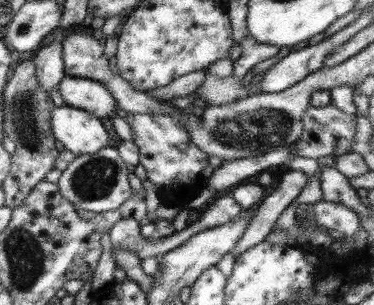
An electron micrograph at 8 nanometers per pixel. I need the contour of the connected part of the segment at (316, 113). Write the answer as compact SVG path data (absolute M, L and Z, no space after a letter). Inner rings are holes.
M309 105L300 114L302 130L299 138L290 144L294 156L303 156L303 158L314 158L318 160L328 154L335 153L337 156L349 152L348 149L353 143L355 134L355 115L347 116L337 110L333 105L314 107Z

